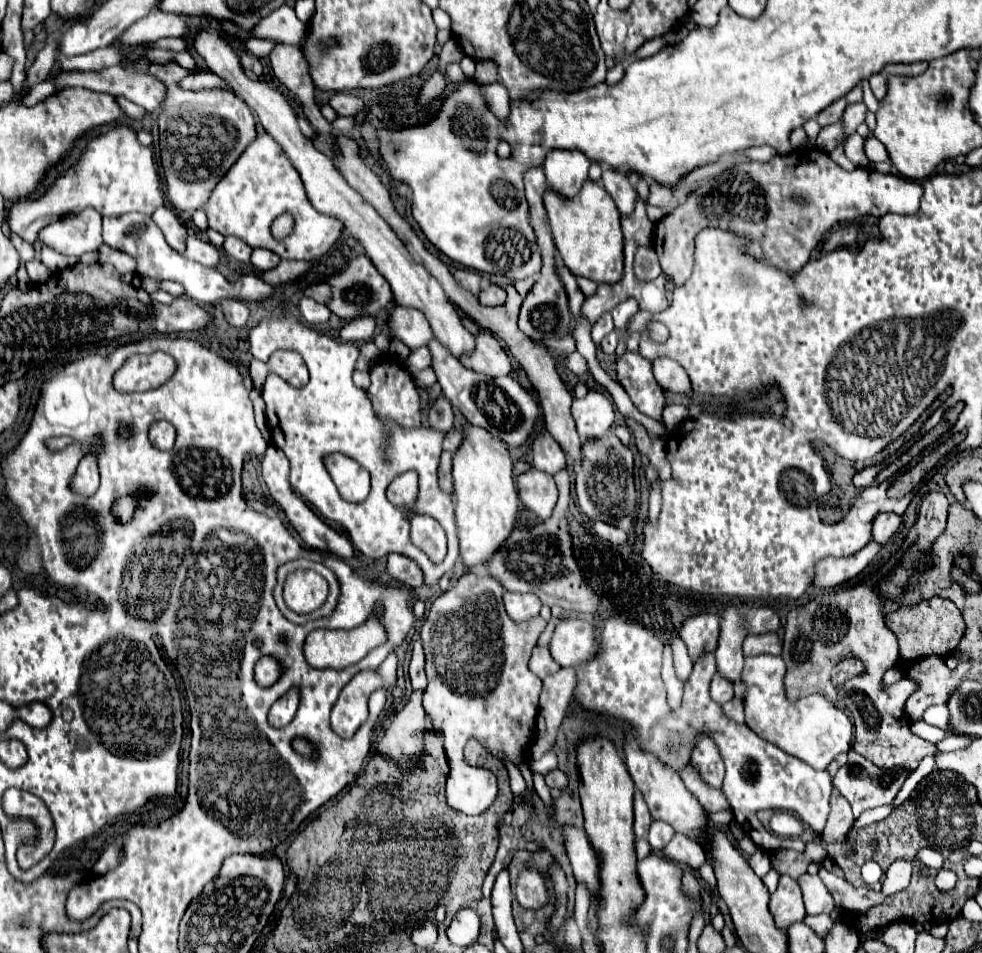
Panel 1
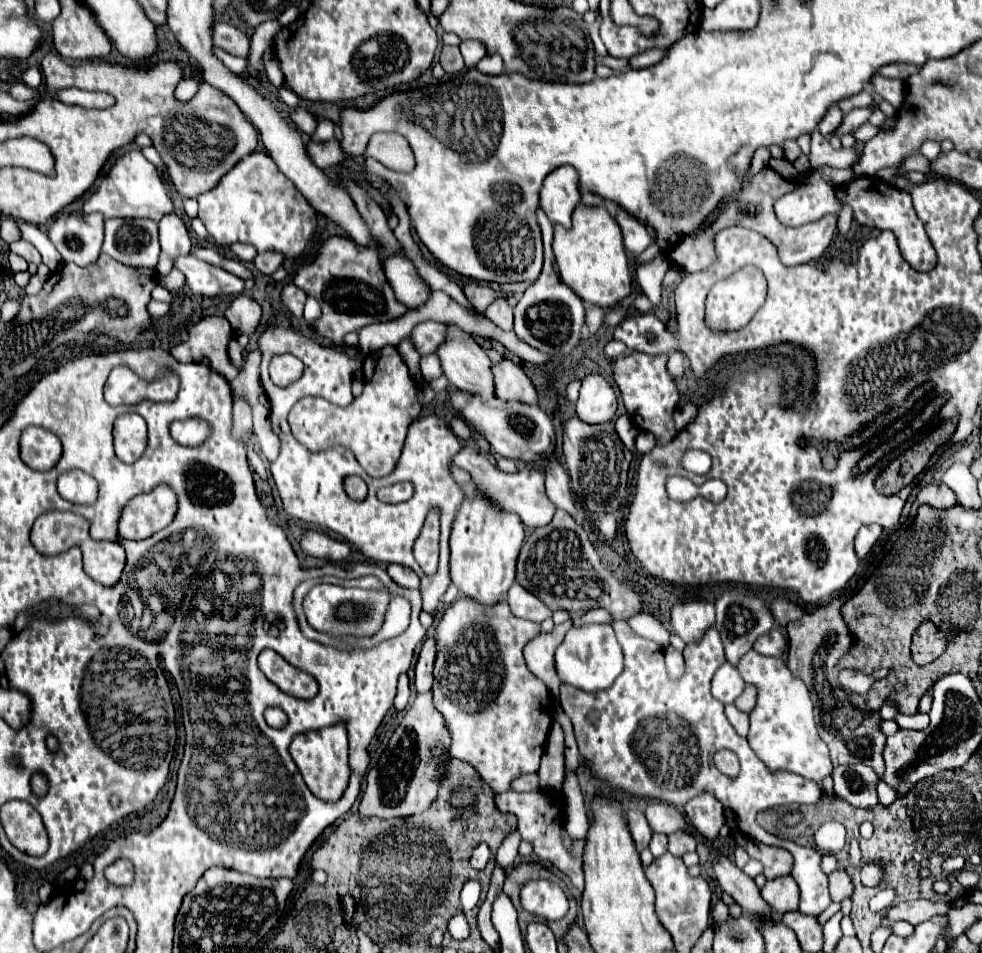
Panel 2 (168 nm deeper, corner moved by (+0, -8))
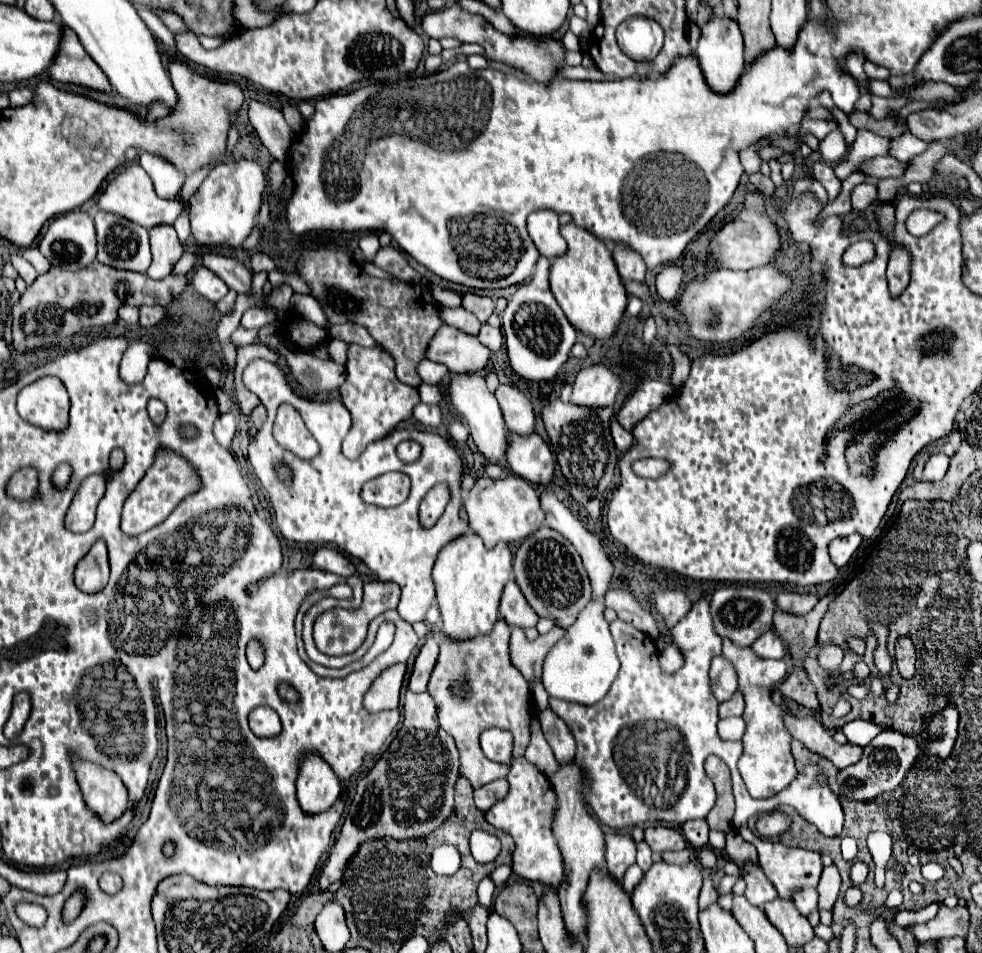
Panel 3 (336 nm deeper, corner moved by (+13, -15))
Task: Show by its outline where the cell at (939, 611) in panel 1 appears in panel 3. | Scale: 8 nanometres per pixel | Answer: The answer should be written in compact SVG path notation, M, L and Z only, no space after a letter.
M900 638L896 642L896 666L902 678L912 678L916 672L916 652L910 638Z

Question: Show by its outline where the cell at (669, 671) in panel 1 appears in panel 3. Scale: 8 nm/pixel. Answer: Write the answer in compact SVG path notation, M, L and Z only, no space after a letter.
M668 644L668 646L660 652L660 664L662 664L662 670L664 670L664 672L676 672L676 670L684 664L682 652L676 648L676 644Z

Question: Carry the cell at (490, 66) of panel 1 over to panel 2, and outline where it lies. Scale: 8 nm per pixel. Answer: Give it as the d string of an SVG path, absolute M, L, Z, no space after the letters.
M485 55L479 63L477 69L485 75L501 75L503 73L503 61L499 55Z

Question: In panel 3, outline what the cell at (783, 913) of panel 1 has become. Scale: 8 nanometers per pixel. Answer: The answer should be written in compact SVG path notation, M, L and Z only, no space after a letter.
M727 861L724 868L726 875L734 875L742 878L746 882L746 892L744 896L748 898L750 904L762 908L762 904L774 900L778 896L776 888L770 884L762 868L754 862L742 862L742 866L737 866L732 861Z

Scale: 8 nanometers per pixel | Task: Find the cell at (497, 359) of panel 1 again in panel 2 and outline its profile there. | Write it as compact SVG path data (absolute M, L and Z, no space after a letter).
M503 357L501 363L493 363L491 371L495 377L495 395L499 399L537 403L537 391L519 365Z

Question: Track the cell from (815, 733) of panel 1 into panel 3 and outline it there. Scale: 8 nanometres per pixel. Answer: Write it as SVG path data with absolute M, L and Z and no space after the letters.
M724 638L722 654L734 664L740 682L738 688L744 692L744 700L746 700L746 710L744 710L746 734L742 738L744 754L738 760L740 776L752 798L772 798L780 790L784 790L796 776L796 766L790 752L792 734L786 730L782 720L782 716L788 712L788 706L774 704L770 696L770 686L776 686L786 678L788 666L784 660L760 658L754 654L750 646L736 646L728 638Z

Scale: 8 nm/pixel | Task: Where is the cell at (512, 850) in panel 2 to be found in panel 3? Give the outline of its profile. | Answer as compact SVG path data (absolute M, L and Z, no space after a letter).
M486 876L486 878L480 882L480 886L478 886L478 902L490 912L492 900L494 900L494 884L492 884L492 880Z

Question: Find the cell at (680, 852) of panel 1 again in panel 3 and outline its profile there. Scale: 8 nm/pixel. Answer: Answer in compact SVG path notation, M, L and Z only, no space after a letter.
M648 826L644 828L644 842L650 846L654 854L662 854L664 850L684 850L686 838L682 832L664 828L664 826Z

